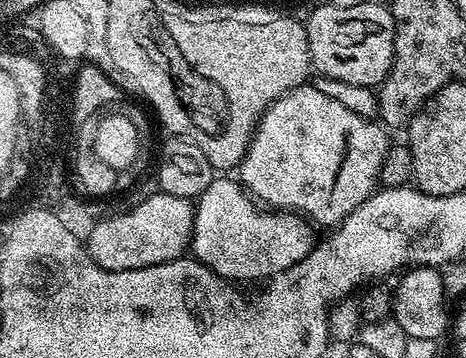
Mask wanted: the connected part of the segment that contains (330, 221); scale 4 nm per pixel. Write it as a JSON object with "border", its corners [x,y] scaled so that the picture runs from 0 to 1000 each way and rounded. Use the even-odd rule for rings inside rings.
{"border":[[[655,235],[624,251],[622,260],[609,263],[588,293],[575,299],[575,310],[560,324],[558,341],[549,352],[549,366],[541,383],[541,397],[532,408],[528,436],[517,447],[511,466],[511,506],[552,564],[569,578],[599,587],[603,592],[633,592],[661,612],[663,620],[680,634],[704,631],[702,637],[719,637],[730,628],[734,612],[751,603],[751,592],[760,592],[760,581],[768,581],[768,570],[777,570],[809,528],[815,503],[815,472],[833,433],[833,411],[837,388],[830,385],[826,355],[813,338],[779,330],[766,313],[755,313],[736,291],[725,291],[710,268],[700,268],[693,257],[670,235]]]}

